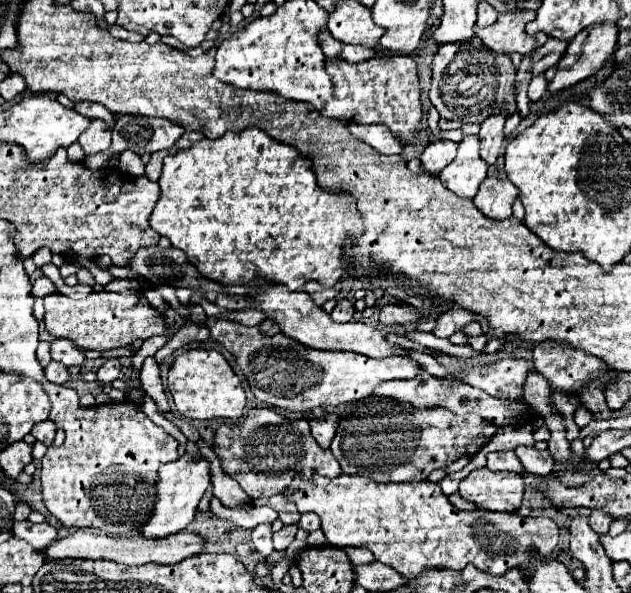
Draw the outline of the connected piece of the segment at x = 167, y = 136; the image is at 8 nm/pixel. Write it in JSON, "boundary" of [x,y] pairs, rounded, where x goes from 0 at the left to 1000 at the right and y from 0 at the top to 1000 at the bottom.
{"boundary":[[[192,194],[179,214],[176,258],[192,258],[198,251],[217,261],[246,258],[255,251],[271,251],[277,238],[290,228],[290,214],[268,201],[223,197],[223,194]]]}

